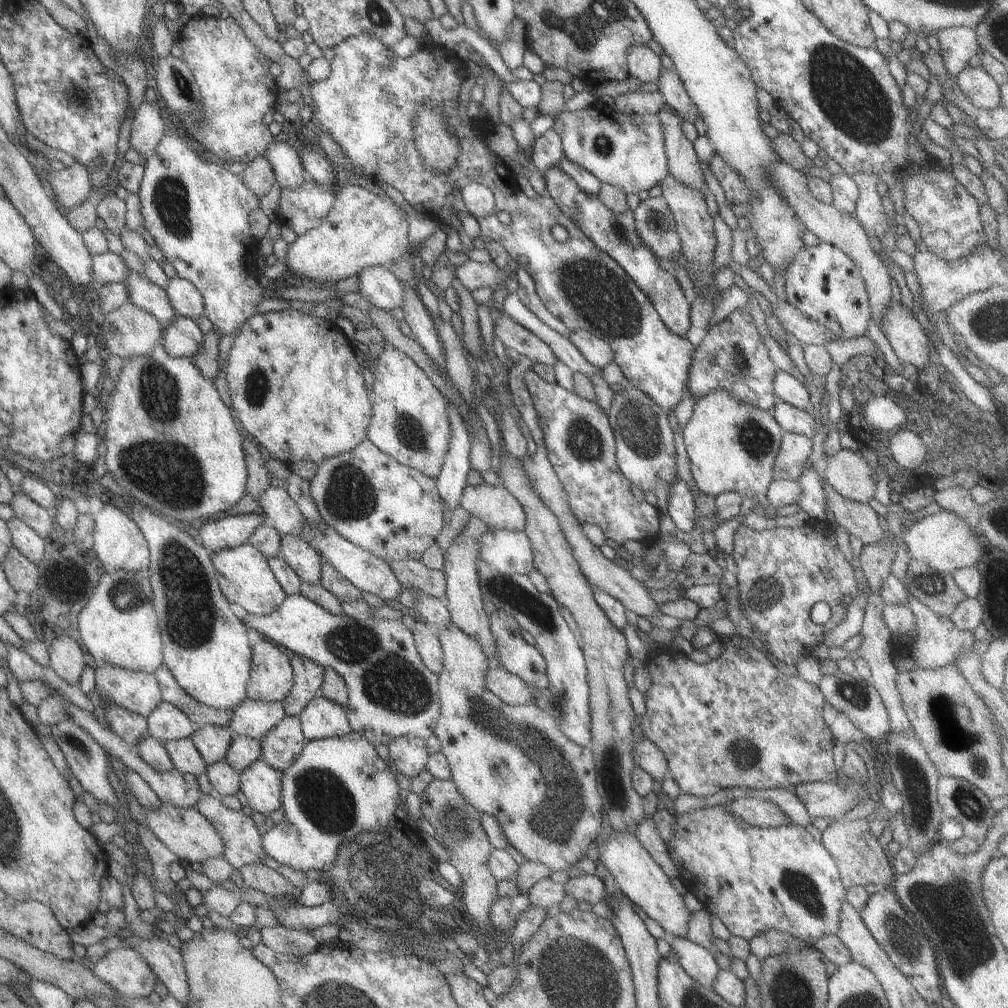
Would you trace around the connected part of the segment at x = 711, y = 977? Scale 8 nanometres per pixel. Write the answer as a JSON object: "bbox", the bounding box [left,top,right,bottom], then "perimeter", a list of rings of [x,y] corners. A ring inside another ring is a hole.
{"bbox":[668,937,720,988],"perimeter":[[[668,937],[671,950],[676,953],[678,964],[697,983],[711,988],[720,972],[720,968],[706,946],[688,940],[684,937]]]}

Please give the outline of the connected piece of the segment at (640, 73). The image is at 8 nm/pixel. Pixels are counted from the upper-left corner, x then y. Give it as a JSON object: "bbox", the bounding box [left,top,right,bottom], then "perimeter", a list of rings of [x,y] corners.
{"bbox":[627,43,663,83],"perimeter":[[[636,43],[628,49],[627,68],[630,76],[640,82],[656,83],[663,72],[660,62],[660,51],[653,46]]]}

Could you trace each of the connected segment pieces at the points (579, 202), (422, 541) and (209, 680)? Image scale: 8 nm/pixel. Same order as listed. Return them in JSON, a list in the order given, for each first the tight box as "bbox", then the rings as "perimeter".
[{"bbox":[543,165,691,337],"perimeter":[[[552,165],[543,174],[547,192],[560,210],[571,218],[580,230],[612,260],[615,260],[624,272],[638,285],[638,288],[648,296],[662,322],[678,336],[686,337],[690,324],[691,298],[685,296],[682,287],[673,273],[660,269],[659,260],[643,243],[635,227],[633,210],[616,213],[609,209],[598,196],[586,194],[559,166]]]},{"bbox":[309,438,445,561],"perimeter":[[[367,438],[362,442],[359,442],[354,448],[349,451],[337,454],[336,456],[324,459],[319,463],[314,478],[309,482],[309,493],[317,504],[319,515],[323,518],[326,526],[332,527],[340,536],[343,536],[346,540],[353,542],[356,546],[371,552],[374,556],[387,560],[402,560],[412,559],[420,561],[424,551],[437,539],[438,533],[445,525],[445,508],[442,504],[442,497],[438,492],[435,479],[431,479],[429,476],[423,475],[421,472],[415,471],[413,468],[406,465],[397,463],[394,458],[383,453],[379,448],[376,448]]]},{"bbox":[132,504,252,711],"perimeter":[[[140,504],[132,507],[132,520],[140,527],[150,551],[147,570],[153,592],[152,606],[160,622],[163,663],[192,698],[206,706],[230,711],[247,697],[246,687],[252,668],[251,647],[247,626],[232,612],[229,600],[226,600],[220,590],[216,571],[212,566],[211,552],[198,545],[184,530],[170,524],[170,520],[148,512]]]}]

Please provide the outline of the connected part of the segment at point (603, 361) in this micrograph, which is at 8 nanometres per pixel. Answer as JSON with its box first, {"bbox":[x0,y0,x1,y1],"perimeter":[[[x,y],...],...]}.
{"bbox":[569,331,613,369],"perimeter":[[[571,331],[569,339],[591,365],[602,369],[612,362],[613,352],[610,345],[590,331]]]}

